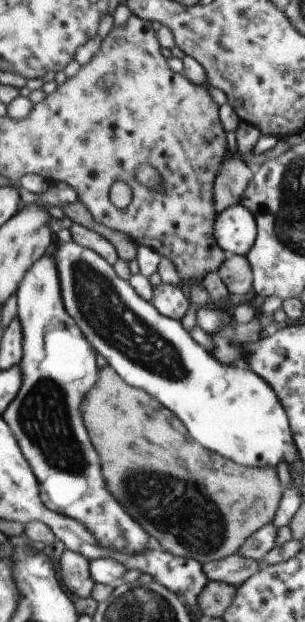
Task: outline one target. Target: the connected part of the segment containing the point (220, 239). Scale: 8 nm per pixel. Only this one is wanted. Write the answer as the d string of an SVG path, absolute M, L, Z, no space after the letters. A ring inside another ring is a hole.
M240 203L216 215L214 236L220 248L230 255L245 255L257 233L252 213Z

